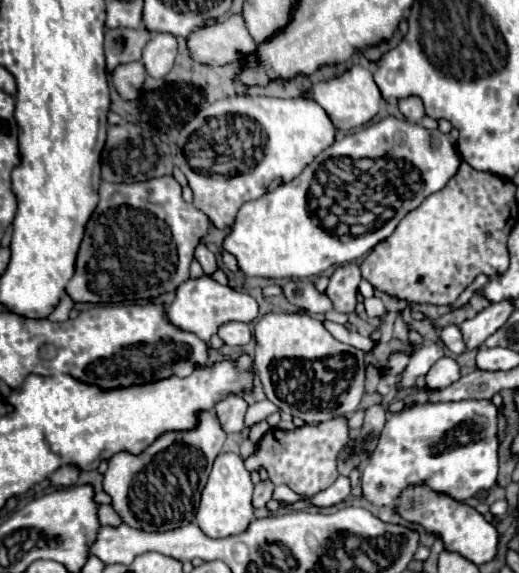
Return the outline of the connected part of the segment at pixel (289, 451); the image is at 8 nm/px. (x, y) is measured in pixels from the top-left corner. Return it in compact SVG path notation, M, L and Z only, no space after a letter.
M339 416L329 422L321 422L317 426L303 424L303 428L295 428L293 432L285 432L279 428L271 428L263 434L257 442L257 448L251 456L245 458L245 468L249 472L259 472L261 468L267 470L269 480L279 486L289 486L295 494L311 498L325 488L329 488L339 472L337 472L337 456L349 444L349 426L347 418Z

